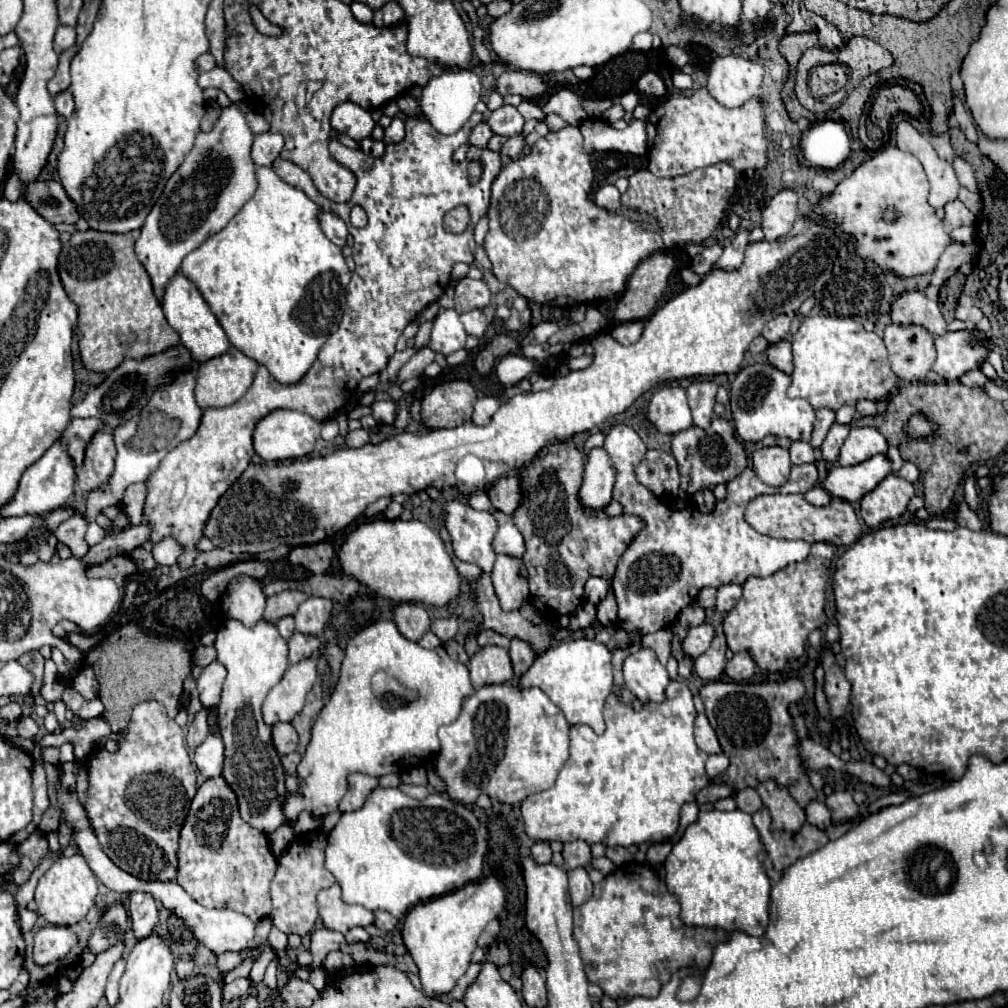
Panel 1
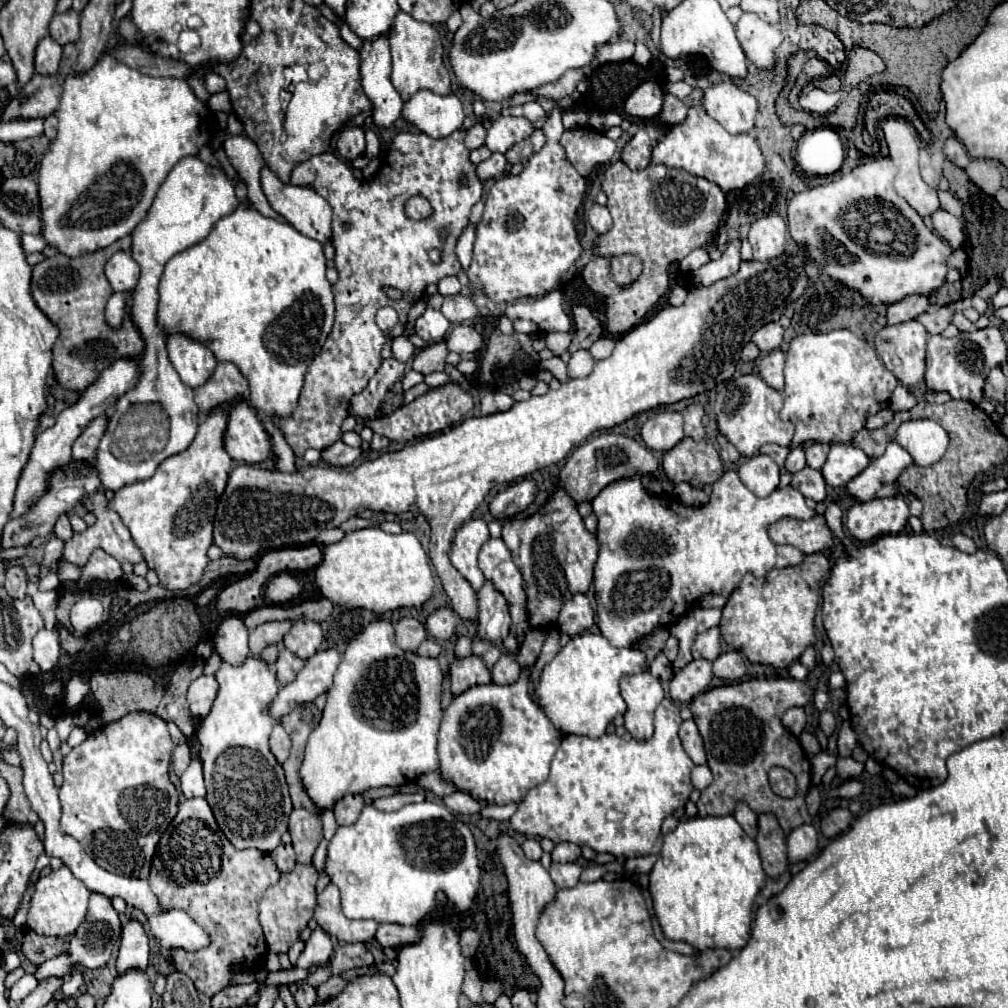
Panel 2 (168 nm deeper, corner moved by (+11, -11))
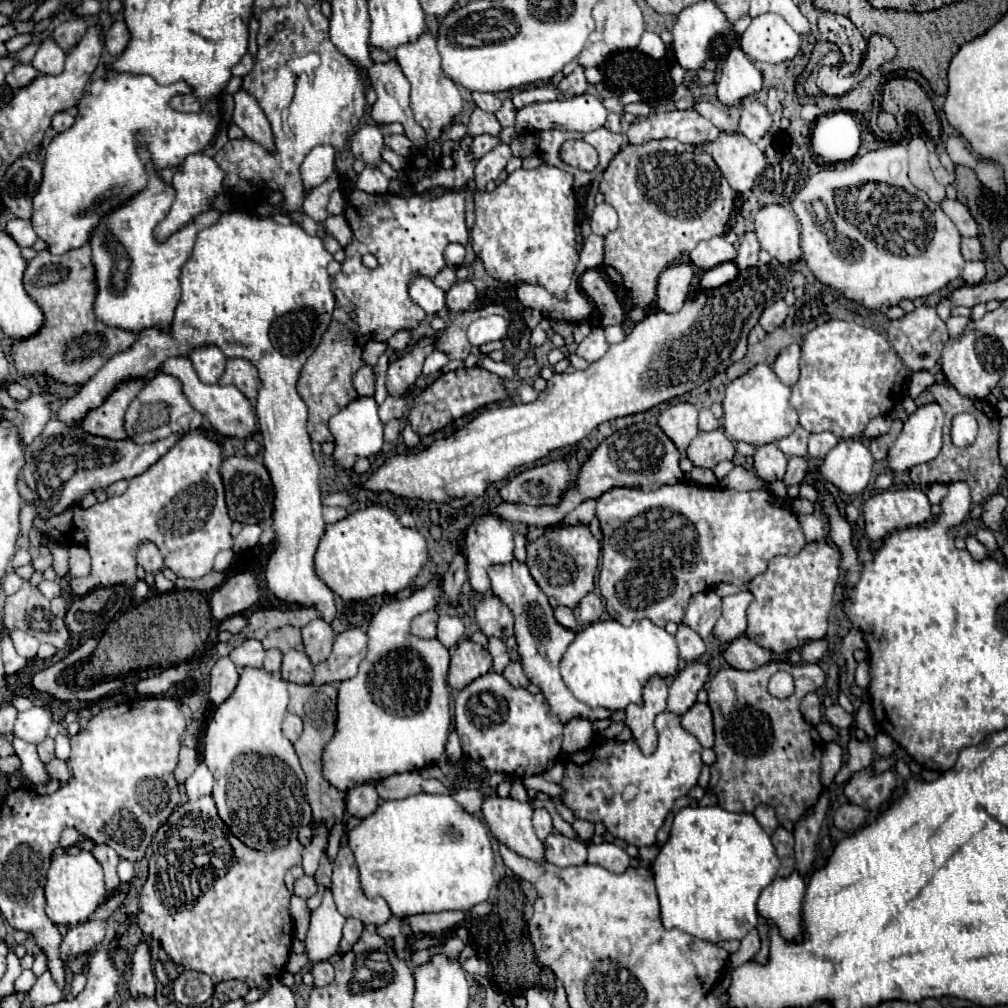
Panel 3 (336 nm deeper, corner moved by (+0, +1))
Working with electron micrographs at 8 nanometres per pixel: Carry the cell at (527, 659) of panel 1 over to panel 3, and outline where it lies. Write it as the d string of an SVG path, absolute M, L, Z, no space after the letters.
M518 661L510 663L506 669L504 669L504 679L508 679L508 683L512 683L512 687L528 687L528 679L520 667Z

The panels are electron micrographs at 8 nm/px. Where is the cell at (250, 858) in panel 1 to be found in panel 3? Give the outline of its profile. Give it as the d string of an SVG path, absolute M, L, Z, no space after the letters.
M212 797L188 801L176 807L152 839L150 873L142 889L140 911L136 913L138 927L148 939L158 941L166 955L186 971L206 973L214 983L236 979L248 985L248 989L260 987L268 993L270 981L278 979L286 967L294 939L290 893L284 885L284 875L290 867L300 863L302 845L298 839L270 853L254 851L228 831L218 817Z

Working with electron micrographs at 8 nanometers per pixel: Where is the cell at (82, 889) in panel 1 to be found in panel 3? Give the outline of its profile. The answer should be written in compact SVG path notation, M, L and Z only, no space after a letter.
M80 851L78 855L68 855L68 853L56 855L52 857L52 865L48 871L44 891L46 891L46 901L48 901L46 905L48 917L58 925L74 927L86 921L106 895L102 867L90 851Z

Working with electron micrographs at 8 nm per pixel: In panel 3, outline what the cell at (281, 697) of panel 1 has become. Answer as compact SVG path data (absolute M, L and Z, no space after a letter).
M358 627L338 633L328 661L318 663L314 667L314 685L340 683L344 679L354 677L358 673L360 661L366 655L366 645L368 635Z

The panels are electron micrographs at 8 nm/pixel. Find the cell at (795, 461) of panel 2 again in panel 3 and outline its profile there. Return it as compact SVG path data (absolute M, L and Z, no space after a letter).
M790 457L788 461L788 471L784 475L784 485L798 485L804 481L806 475L806 457Z

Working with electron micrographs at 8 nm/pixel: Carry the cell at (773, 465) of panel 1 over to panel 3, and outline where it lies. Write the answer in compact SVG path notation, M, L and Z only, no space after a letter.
M774 443L758 447L754 453L754 469L758 477L762 477L768 483L784 477L786 463L788 463L788 457Z

